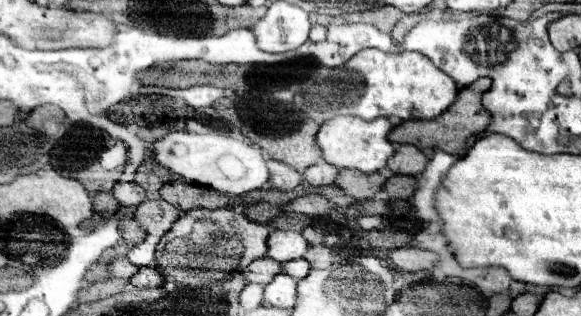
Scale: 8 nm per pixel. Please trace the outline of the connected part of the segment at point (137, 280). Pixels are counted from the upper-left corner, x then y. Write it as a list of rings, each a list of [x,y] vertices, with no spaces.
[[[140,268],[132,278],[130,282],[136,286],[136,288],[160,288],[164,284],[164,278],[162,274],[156,270],[156,268]]]

